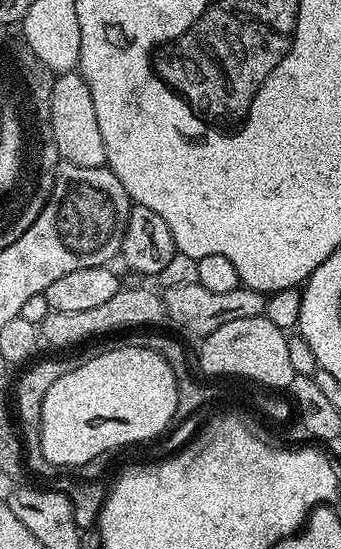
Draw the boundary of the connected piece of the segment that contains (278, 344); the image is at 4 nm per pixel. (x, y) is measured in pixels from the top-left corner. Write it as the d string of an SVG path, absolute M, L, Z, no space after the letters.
M265 316L232 320L232 324L224 324L216 328L216 332L201 339L198 366L206 374L231 374L234 378L251 378L254 382L263 382L262 386L266 388L286 388L296 377L292 360L288 360L286 340L284 330Z

